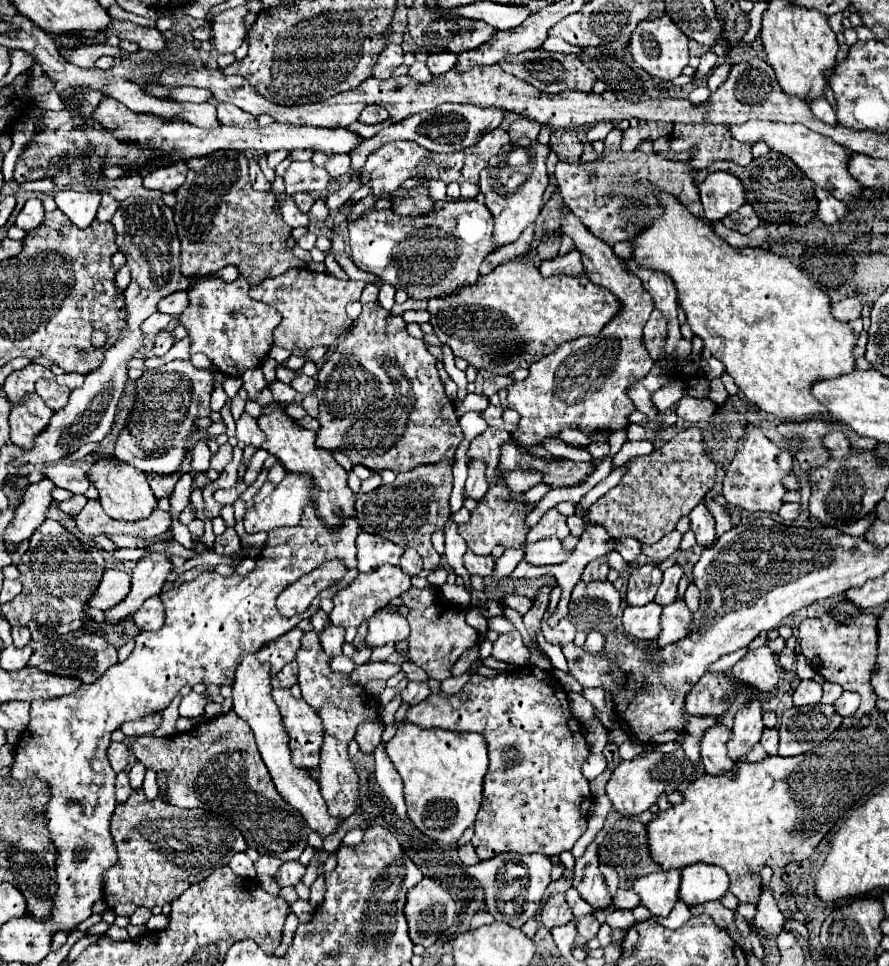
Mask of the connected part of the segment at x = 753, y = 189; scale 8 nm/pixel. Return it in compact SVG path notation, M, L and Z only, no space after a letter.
M772 149L758 159L752 159L750 165L734 165L732 161L714 161L714 165L706 171L730 171L746 185L746 201L754 207L756 215L766 225L774 225L774 229L784 229L790 225L810 225L810 219L818 213L818 199L814 193L812 181L790 161L790 157L782 157Z

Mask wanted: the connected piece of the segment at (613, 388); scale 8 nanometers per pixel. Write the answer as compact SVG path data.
M566 205L562 209L562 231L572 237L576 251L582 253L586 275L596 285L614 293L622 303L622 311L598 337L578 337L560 345L550 357L532 363L530 375L524 381L512 381L508 385L508 407L520 413L520 423L518 429L512 431L512 441L518 441L522 449L542 447L544 439L560 439L562 429L570 425L578 425L588 437L598 431L626 429L630 425L630 413L636 411L628 397L630 385L646 377L654 365L642 341L642 329L654 309L654 301L650 293L642 289L642 281L638 281L638 277L626 269L626 261L616 257L610 245L594 237Z

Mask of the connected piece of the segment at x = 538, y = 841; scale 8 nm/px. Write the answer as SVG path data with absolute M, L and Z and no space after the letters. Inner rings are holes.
M520 667L512 673L506 673L506 675L500 675L500 677L492 677L492 679L486 679L484 683L480 685L472 685L472 683L466 683L464 689L456 695L450 695L446 697L444 693L436 693L436 695L430 695L424 703L418 703L414 707L410 707L406 719L414 725L420 725L420 727L440 727L440 729L458 729L458 731L476 731L480 735L484 735L486 743L488 743L488 753L490 753L490 765L488 765L488 773L484 777L484 799L482 799L482 805L480 805L480 811L476 815L476 823L474 823L474 837L472 837L472 845L478 853L480 859L490 859L498 853L504 853L504 851L520 851L520 853L542 853L542 855L548 855L548 857L554 857L562 851L570 851L572 845L578 841L578 835L582 835L586 831L586 825L588 825L588 811L590 811L590 805L592 805L592 795L590 795L590 783L588 779L582 775L580 771L580 765L584 761L586 755L590 755L590 747L588 747L588 741L586 741L586 733L584 733L584 727L582 723L570 713L570 705L568 705L568 695L564 693L564 689L546 673L546 671L540 671L540 669L534 669L534 667Z

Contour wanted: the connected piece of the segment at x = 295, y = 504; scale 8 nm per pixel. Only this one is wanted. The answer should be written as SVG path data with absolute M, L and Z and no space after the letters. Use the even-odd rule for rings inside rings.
M286 473L282 483L262 501L252 505L244 515L246 533L272 531L284 525L298 525L302 509L318 497L318 487L306 473Z

